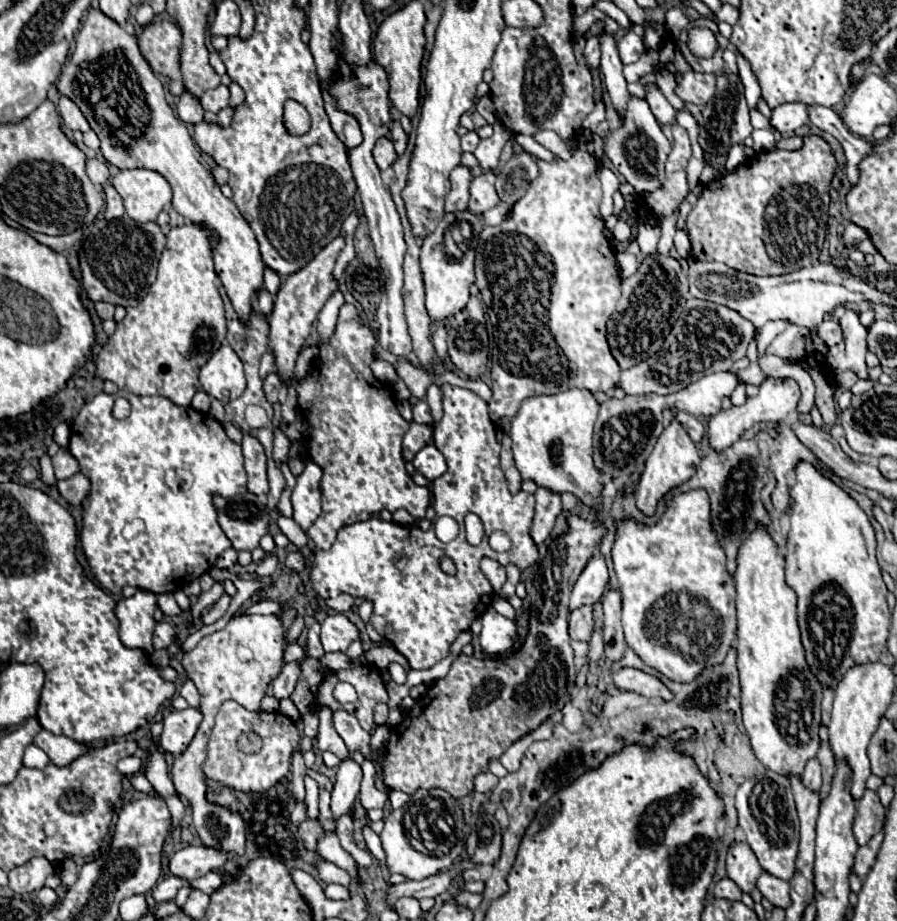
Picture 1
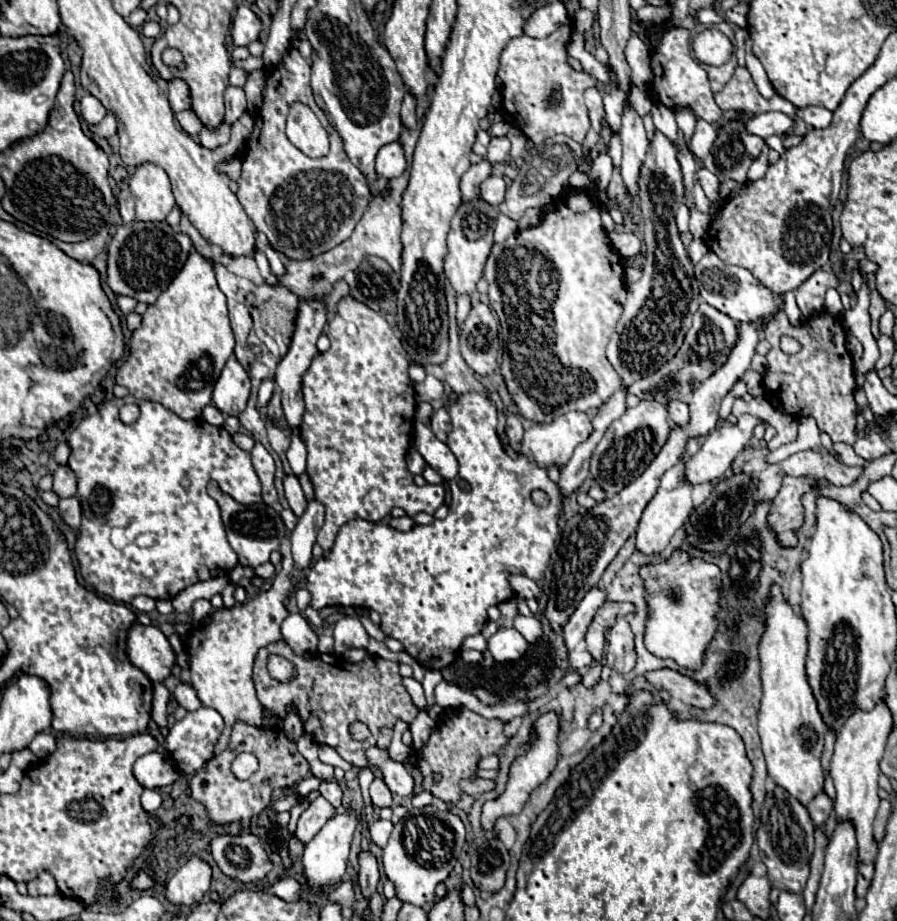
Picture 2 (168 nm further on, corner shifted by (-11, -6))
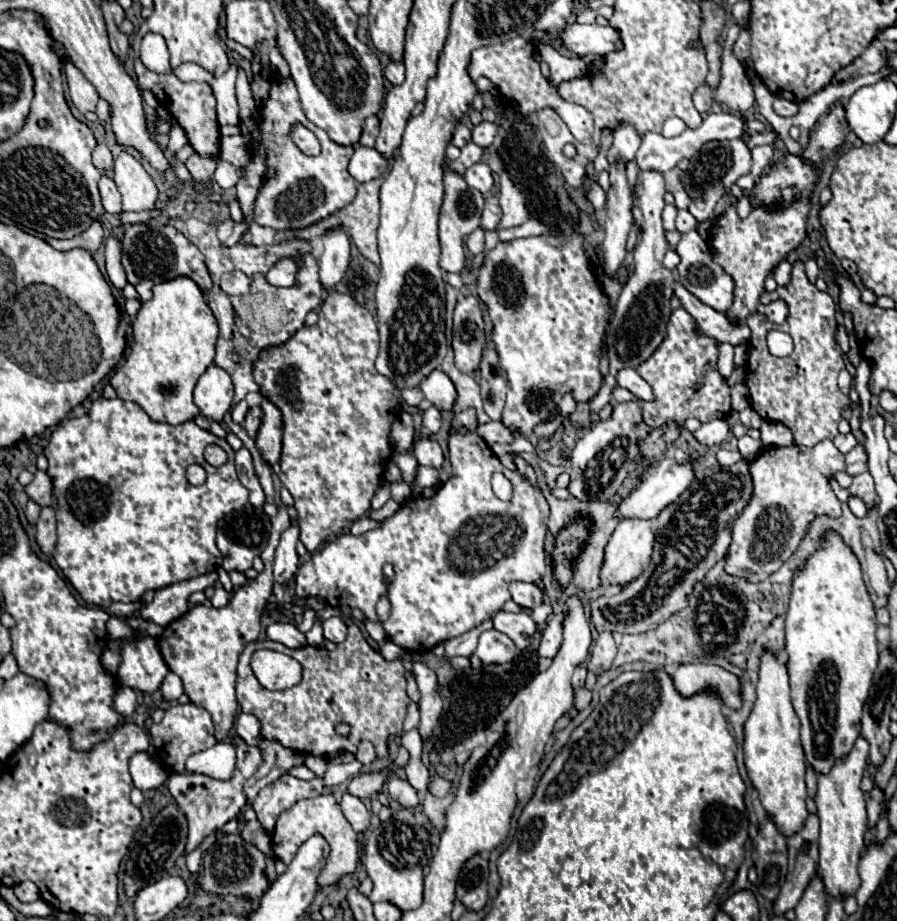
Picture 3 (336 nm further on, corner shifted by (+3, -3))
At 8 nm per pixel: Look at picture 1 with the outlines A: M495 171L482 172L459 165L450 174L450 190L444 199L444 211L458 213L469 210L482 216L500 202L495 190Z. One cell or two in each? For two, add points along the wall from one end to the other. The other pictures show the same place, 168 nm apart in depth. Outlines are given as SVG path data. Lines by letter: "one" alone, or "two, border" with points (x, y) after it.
A: two, border (475, 172), (469, 183), (468, 209)

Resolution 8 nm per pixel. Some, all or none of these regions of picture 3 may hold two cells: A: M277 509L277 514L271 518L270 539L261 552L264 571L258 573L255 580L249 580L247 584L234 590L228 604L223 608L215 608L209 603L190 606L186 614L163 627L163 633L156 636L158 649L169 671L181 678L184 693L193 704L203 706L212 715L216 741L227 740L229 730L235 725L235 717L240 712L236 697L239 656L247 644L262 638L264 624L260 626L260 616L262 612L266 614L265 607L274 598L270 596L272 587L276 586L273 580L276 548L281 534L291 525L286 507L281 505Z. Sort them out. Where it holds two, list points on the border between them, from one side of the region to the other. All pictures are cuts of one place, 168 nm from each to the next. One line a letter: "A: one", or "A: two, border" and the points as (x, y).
A: one

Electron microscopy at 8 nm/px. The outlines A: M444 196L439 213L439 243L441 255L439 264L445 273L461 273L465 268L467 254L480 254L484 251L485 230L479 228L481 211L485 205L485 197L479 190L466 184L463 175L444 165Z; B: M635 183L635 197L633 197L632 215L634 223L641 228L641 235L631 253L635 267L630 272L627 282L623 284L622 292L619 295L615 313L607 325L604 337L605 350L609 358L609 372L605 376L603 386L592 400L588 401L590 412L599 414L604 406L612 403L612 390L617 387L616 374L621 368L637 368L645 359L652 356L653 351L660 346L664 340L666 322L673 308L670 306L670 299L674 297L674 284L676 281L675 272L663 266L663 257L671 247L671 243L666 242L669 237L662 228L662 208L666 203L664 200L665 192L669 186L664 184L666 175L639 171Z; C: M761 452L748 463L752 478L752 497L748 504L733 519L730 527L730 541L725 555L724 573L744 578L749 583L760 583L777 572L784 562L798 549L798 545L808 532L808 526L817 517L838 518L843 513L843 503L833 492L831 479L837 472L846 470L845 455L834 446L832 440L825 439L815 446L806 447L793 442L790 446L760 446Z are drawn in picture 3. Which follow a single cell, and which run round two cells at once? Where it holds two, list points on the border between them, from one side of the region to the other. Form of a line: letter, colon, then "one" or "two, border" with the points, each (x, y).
A: two, border (478, 228), (464, 240), (467, 253)
B: one
C: one

